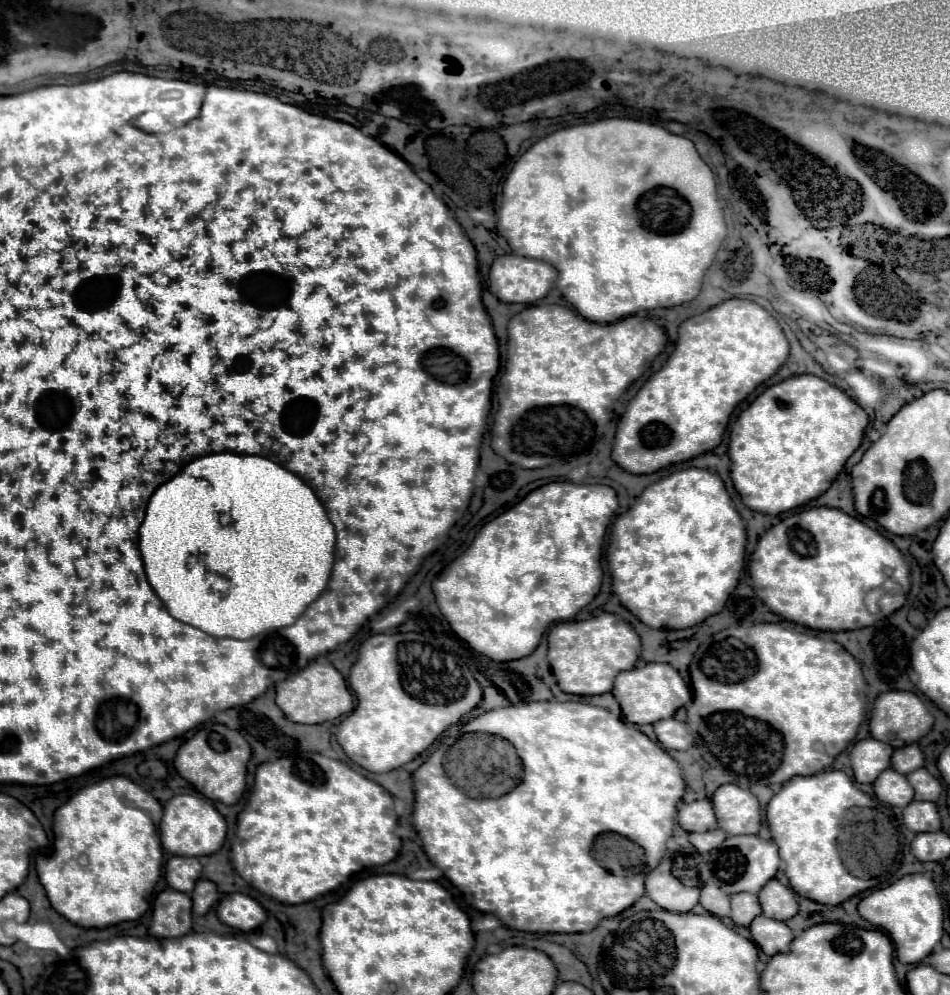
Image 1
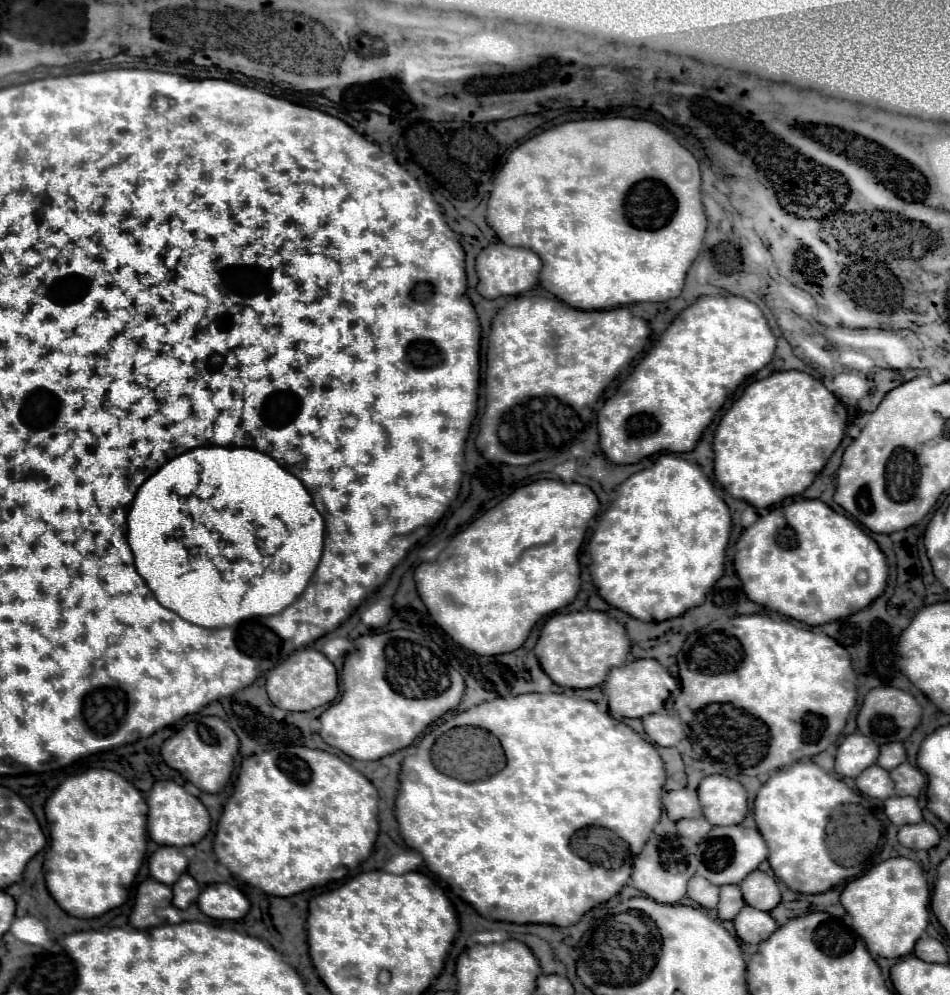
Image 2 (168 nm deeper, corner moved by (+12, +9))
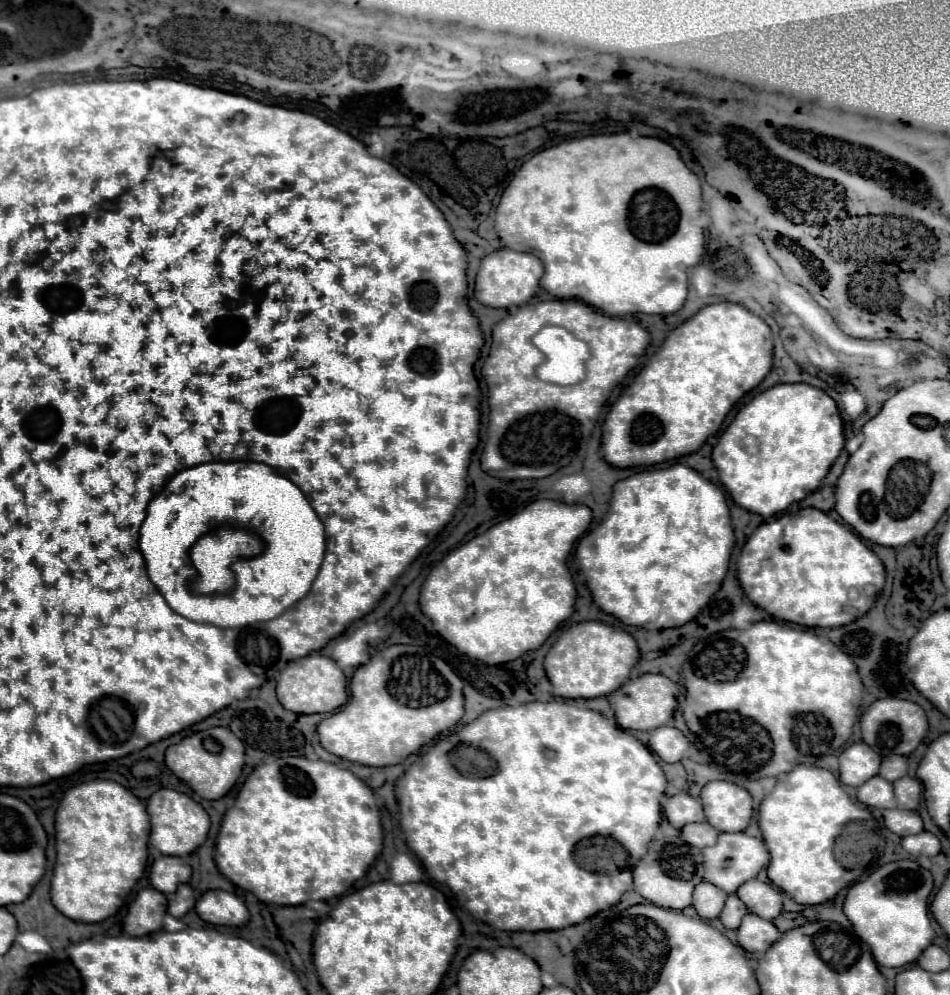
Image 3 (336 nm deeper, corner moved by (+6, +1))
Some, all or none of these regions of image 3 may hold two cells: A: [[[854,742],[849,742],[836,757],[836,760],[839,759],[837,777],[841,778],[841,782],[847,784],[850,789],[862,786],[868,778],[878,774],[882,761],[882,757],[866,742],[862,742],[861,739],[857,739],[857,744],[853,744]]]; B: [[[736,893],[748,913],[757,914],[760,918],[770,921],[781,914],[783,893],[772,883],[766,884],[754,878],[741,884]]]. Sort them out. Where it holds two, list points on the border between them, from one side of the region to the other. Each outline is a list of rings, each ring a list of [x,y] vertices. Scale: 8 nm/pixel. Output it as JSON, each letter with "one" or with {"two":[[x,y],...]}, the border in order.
{"A":"one","B":"one"}

